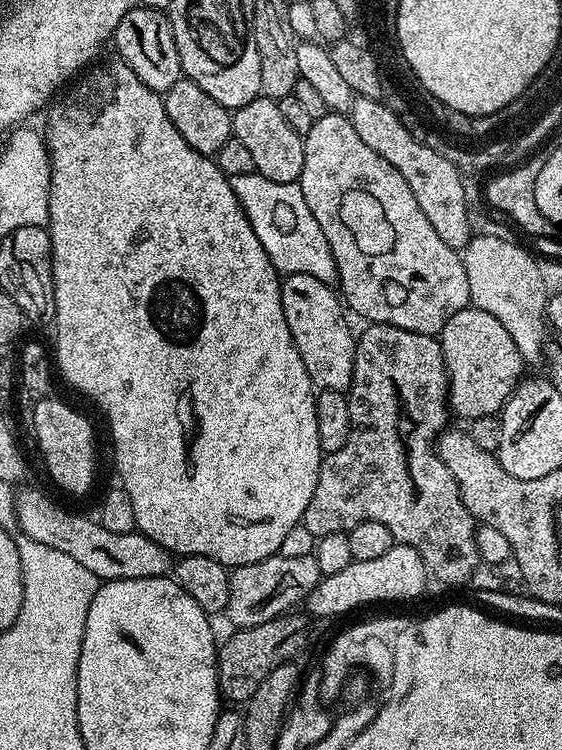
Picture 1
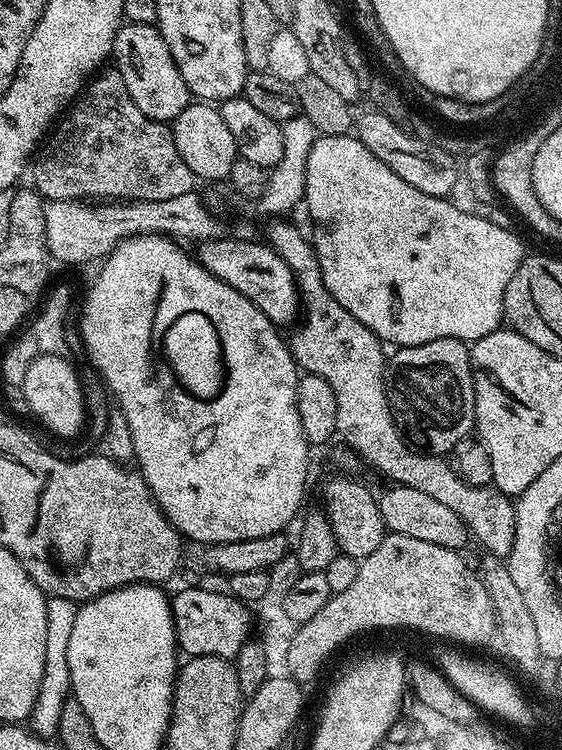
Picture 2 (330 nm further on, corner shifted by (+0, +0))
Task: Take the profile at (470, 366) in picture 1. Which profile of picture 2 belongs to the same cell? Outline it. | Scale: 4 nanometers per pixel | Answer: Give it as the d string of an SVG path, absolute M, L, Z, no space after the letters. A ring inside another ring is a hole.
M438 338L409 348L397 347L393 352L386 364L388 401L404 439L411 447L433 456L451 453L452 447L473 431L476 422L469 345L454 338Z

